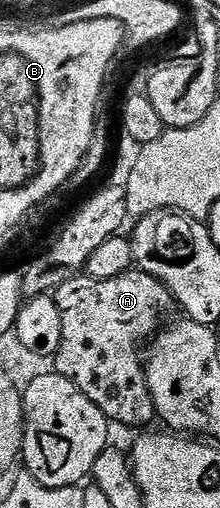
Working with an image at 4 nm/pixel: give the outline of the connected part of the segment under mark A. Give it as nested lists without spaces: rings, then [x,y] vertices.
[[[135,267],[128,273],[116,275],[116,279],[103,281],[75,275],[56,290],[53,298],[56,307],[60,307],[60,321],[64,323],[60,347],[52,358],[53,368],[64,379],[76,383],[76,387],[80,387],[80,391],[84,391],[84,395],[88,395],[88,399],[92,399],[92,403],[96,403],[96,407],[100,407],[115,426],[153,422],[156,417],[154,400],[146,382],[144,353],[138,350],[138,341],[149,342],[163,324],[162,313],[168,312],[170,305],[172,309],[172,298],[166,284]]]

